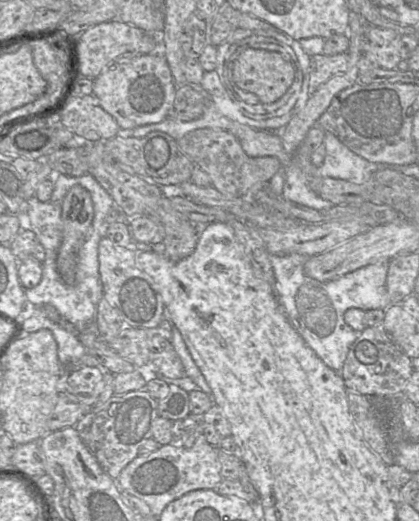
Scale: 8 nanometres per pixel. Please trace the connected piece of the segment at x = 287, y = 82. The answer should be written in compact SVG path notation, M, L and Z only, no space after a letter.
M247 48L233 66L236 85L255 94L263 104L278 101L291 87L294 78L291 62L273 51Z

